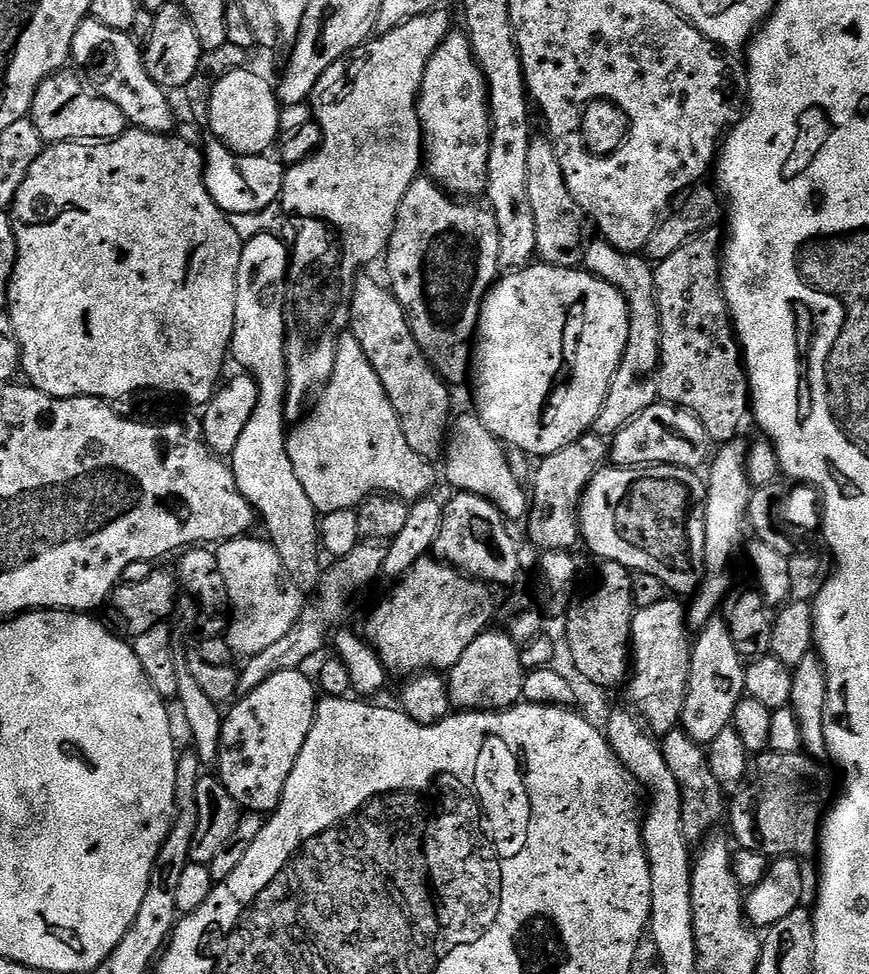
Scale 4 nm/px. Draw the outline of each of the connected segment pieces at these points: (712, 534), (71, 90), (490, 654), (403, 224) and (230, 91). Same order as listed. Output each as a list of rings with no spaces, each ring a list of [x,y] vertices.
[[[737,438],[735,440],[729,440],[727,442],[721,443],[719,447],[715,449],[714,455],[711,457],[710,460],[710,467],[707,469],[706,472],[706,483],[708,486],[708,497],[706,498],[706,566],[704,567],[704,580],[701,582],[700,587],[696,589],[694,595],[691,597],[691,600],[693,599],[692,605],[689,603],[686,608],[686,611],[688,613],[688,627],[692,630],[699,630],[705,628],[707,624],[709,624],[709,622],[713,620],[717,613],[719,613],[716,611],[719,610],[720,603],[722,603],[724,599],[726,599],[725,601],[729,599],[728,591],[730,591],[732,588],[732,568],[738,567],[740,564],[740,560],[742,564],[742,545],[745,543],[746,540],[746,535],[744,536],[744,528],[746,532],[746,525],[749,523],[748,507],[750,506],[752,493],[754,491],[753,482],[751,478],[748,477],[749,447],[749,441],[744,441],[744,438]]]
[[[61,70],[46,78],[34,94],[30,118],[34,126],[38,126],[45,145],[118,139],[129,127],[128,119],[122,114],[122,110],[118,110],[114,102],[98,95],[83,75],[68,71]]]
[[[486,630],[466,646],[462,658],[447,669],[448,697],[453,709],[465,712],[499,712],[521,703],[526,671],[520,657],[521,647],[507,631]]]
[[[417,178],[406,190],[402,206],[396,215],[396,229],[388,243],[387,283],[404,308],[418,346],[444,379],[445,384],[469,383],[474,368],[474,341],[480,326],[480,308],[492,285],[501,275],[500,227],[496,216],[487,207],[479,208],[476,202],[457,202],[431,178]]]
[[[248,66],[236,69],[216,82],[212,90],[207,127],[212,128],[211,135],[222,141],[231,152],[239,156],[263,156],[276,139],[281,139],[282,105],[273,81],[271,84],[266,77],[250,69]]]

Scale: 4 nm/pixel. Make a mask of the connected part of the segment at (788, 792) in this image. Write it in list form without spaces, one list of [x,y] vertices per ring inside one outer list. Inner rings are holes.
[[[803,751],[794,754],[781,752],[761,752],[755,757],[750,779],[731,797],[730,807],[726,812],[727,823],[732,823],[730,836],[740,848],[754,850],[769,858],[805,858],[817,851],[818,837],[822,831],[822,817],[826,812],[824,800],[831,801],[832,776],[824,772],[821,761],[805,756]]]

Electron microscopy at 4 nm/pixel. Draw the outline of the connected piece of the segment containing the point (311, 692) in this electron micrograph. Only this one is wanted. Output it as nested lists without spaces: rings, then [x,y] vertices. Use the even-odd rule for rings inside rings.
[[[299,668],[282,670],[266,678],[250,694],[240,696],[227,709],[220,739],[218,778],[241,809],[271,814],[280,805],[286,778],[290,778],[290,770],[294,770],[298,754],[306,746],[310,726],[316,721],[318,688],[306,673]]]

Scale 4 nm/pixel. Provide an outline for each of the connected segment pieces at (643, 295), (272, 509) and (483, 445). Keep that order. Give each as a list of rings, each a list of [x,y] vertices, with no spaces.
[[[603,238],[597,239],[597,241],[597,244],[596,241],[589,243],[584,255],[583,267],[591,272],[593,276],[610,282],[615,288],[619,289],[627,298],[628,313],[630,314],[628,345],[624,351],[622,362],[616,371],[616,377],[612,379],[612,389],[608,391],[606,402],[602,406],[594,425],[595,435],[611,438],[616,435],[618,430],[622,430],[622,426],[626,426],[635,416],[642,414],[642,410],[646,410],[660,400],[660,378],[658,375],[660,370],[660,311],[658,310],[658,298],[656,297],[656,274],[653,265],[643,255],[620,252],[613,244],[608,243]]]
[[[271,231],[258,234],[244,245],[240,259],[240,269],[236,279],[236,303],[239,305],[236,318],[237,329],[248,336],[237,334],[232,338],[231,359],[241,364],[247,375],[256,379],[259,388],[258,406],[254,406],[254,418],[246,422],[246,430],[238,437],[238,446],[234,446],[230,457],[230,467],[238,490],[246,502],[264,520],[267,539],[278,550],[286,574],[294,578],[301,592],[315,593],[320,585],[322,563],[322,545],[320,543],[321,517],[314,502],[310,502],[298,474],[294,474],[294,462],[290,462],[288,453],[289,421],[286,419],[288,406],[288,358],[285,348],[288,345],[286,335],[286,316],[281,311],[282,304],[268,300],[272,292],[281,291],[288,279],[290,267],[290,248],[279,235]]]
[[[477,413],[458,416],[451,425],[445,447],[446,478],[455,491],[478,494],[498,505],[505,519],[523,521],[530,507],[530,496],[520,482],[521,477],[513,470],[507,451],[504,451],[501,441],[497,440]]]

